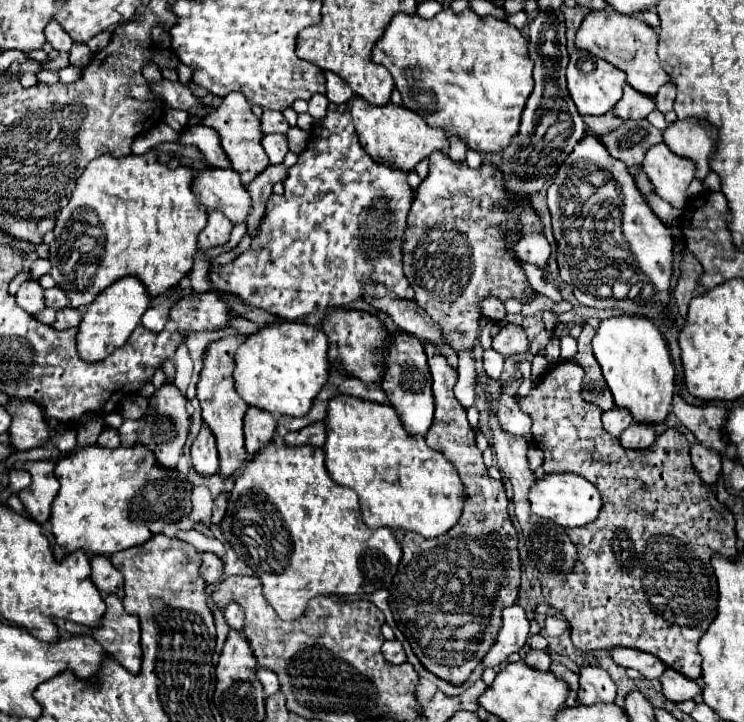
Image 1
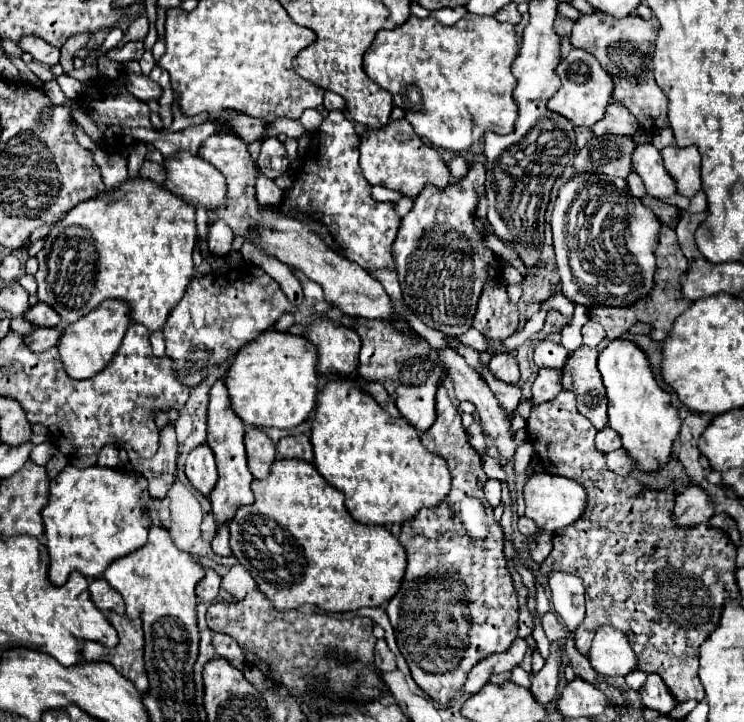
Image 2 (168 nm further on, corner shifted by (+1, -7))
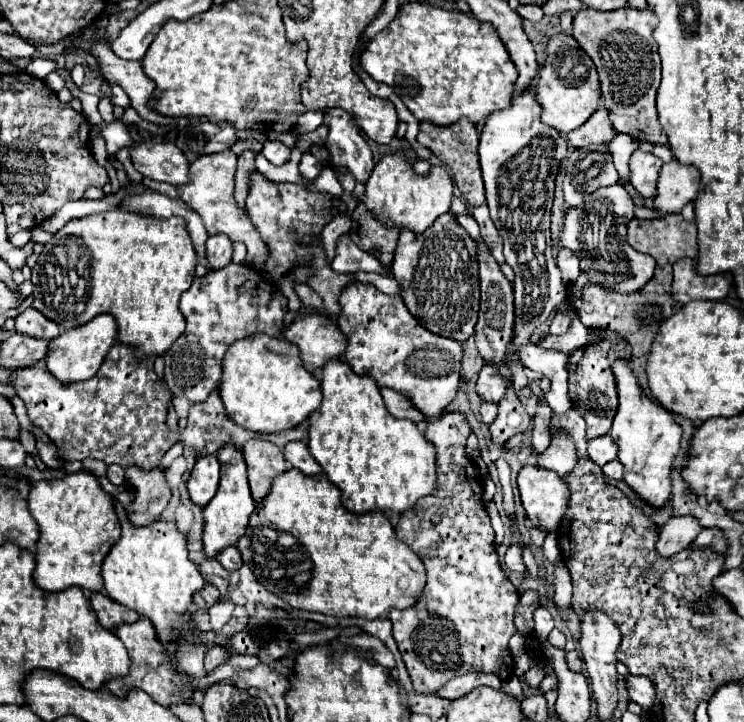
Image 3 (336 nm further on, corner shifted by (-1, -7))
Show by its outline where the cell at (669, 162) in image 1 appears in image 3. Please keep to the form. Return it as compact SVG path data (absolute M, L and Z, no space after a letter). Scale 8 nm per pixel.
M635 150L631 156L631 184L643 196L651 198L657 194L657 178L661 172L661 160L655 154Z

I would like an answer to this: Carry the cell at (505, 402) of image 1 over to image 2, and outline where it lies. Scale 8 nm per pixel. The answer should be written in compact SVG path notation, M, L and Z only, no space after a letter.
M485 366L483 368L483 378L487 382L487 386L491 388L491 392L497 396L497 400L503 404L503 406L517 406L519 400L521 400L521 386L519 384L505 384L505 382L499 382L497 378L493 378L493 374L489 372L489 368Z

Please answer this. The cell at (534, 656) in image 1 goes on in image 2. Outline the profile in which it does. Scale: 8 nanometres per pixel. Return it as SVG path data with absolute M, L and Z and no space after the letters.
M559 639L551 643L550 655L541 672L531 674L531 694L537 702L549 704L555 698L557 692L557 674L561 668L561 654L559 649L563 647L567 639Z

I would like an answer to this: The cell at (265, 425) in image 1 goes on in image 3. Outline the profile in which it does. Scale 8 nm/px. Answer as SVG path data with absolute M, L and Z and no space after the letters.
M249 440L243 446L243 456L249 468L249 486L255 502L267 496L267 488L271 488L271 480L277 474L283 474L291 468L283 458L281 448L269 440Z

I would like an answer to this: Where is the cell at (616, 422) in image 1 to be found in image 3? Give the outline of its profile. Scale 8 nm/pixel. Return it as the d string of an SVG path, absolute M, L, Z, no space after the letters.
M605 434L605 436L599 436L599 438L593 438L589 440L589 458L599 464L599 466L605 466L609 460L617 458L617 452L619 452L619 446L615 444L615 440Z

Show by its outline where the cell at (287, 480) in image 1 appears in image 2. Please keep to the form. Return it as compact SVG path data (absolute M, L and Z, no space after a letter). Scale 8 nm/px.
M277 460L277 464L273 464L271 468L271 474L263 480L253 480L253 494L255 494L255 502L251 506L245 506L245 508L239 508L235 518L229 522L229 530L231 530L231 548L233 548L233 556L239 560L241 566L245 566L245 570L255 578L259 590L275 604L275 608L281 608L281 610L291 610L291 608L299 608L301 604L315 604L319 606L321 610L325 612L351 612L351 610L359 610L359 608L365 608L365 606L371 606L371 608L379 608L383 606L385 602L389 602L399 586L401 586L401 580L405 576L405 566L407 566L407 560L405 560L405 548L399 544L399 540L387 530L387 528L381 528L381 526L365 526L365 524L359 524L357 520L351 518L351 514L347 512L345 504L343 504L343 496L337 488L333 488L317 470L313 464L305 462L305 460Z

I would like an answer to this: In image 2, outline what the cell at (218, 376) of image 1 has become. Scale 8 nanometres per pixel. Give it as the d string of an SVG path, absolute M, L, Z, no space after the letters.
M217 380L217 384L211 388L211 402L209 402L209 412L207 412L207 444L215 454L217 468L219 468L219 480L209 496L211 508L213 508L213 518L217 528L233 520L237 508L245 504L253 504L253 492L251 492L251 482L253 476L247 468L247 456L245 456L245 446L243 446L243 434L245 434L245 424L243 420L231 410L227 388L223 380Z

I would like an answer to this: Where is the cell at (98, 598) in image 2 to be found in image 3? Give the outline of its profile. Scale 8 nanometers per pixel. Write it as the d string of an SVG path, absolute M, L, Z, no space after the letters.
M93 592L91 596L91 606L99 618L99 622L107 628L107 630L115 630L119 624L125 622L135 622L139 618L137 612L123 608L121 604L113 602L109 596L105 596L103 592Z

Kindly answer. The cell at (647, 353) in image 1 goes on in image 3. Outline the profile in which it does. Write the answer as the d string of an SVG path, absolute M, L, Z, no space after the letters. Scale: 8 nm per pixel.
M623 358L613 360L611 370L617 384L619 408L609 434L615 438L619 446L619 462L625 466L623 480L649 504L663 506L671 496L671 472L673 472L673 462L679 454L679 442L683 430L675 422L673 412L663 408L655 400L647 398L645 390L641 388L633 370L629 368L627 360Z

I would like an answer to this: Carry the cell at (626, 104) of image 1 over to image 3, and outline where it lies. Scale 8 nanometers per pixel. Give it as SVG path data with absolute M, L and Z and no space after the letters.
M601 106L595 116L591 116L591 120L587 120L587 124L583 124L583 128L577 128L575 132L567 134L567 140L575 146L575 148L585 148L591 144L603 144L613 140L617 134L617 130L613 128L611 120L609 120L609 112Z

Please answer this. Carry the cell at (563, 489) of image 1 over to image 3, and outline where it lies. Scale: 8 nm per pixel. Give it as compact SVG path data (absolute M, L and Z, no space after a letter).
M525 466L517 476L517 486L523 508L533 526L541 526L545 532L555 532L571 498L567 482L557 472Z

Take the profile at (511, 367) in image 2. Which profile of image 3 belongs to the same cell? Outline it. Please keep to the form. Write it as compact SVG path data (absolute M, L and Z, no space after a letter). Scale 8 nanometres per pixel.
M483 364L475 390L477 390L477 394L483 400L501 402L503 396L505 396L505 392L507 392L507 386L509 386L507 382L509 380L499 374L499 366L495 366L495 364Z

